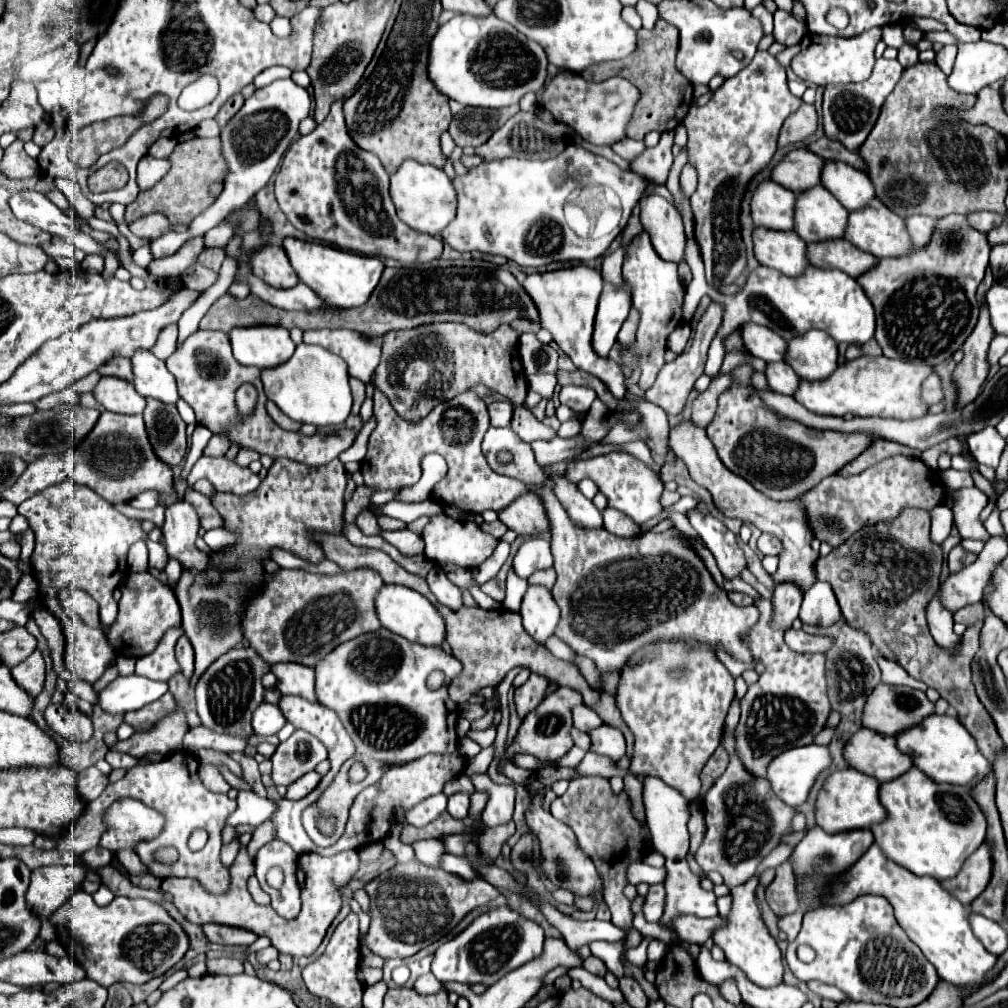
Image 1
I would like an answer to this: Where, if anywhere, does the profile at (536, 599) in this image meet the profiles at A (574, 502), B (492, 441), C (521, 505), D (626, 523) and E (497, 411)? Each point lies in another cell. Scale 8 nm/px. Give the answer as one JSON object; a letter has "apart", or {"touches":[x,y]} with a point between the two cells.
{"A":"apart","B":{"touches":[559,610]},"C":"apart","D":"apart","E":"apart"}

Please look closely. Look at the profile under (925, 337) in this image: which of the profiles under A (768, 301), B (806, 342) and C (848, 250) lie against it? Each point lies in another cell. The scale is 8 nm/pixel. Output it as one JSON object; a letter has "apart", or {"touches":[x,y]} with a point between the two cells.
{"A":{"touches":[870,302]},"B":"apart","C":{"touches":[867,271]}}

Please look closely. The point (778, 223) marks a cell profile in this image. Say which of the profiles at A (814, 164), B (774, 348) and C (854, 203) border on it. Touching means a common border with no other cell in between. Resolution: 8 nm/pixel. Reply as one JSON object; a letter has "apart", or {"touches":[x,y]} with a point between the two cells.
{"A":{"touches":[783,186]},"B":"apart","C":"apart"}

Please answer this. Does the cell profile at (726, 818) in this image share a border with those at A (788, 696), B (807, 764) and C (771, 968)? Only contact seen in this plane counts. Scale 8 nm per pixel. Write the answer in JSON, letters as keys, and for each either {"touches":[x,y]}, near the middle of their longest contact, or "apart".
{"A":{"touches":[741,762]},"B":{"touches":[777,795]},"C":{"touches":[756,869]}}

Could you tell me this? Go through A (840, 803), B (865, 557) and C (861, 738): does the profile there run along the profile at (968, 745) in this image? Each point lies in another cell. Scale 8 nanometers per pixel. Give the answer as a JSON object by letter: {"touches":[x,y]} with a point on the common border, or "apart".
{"A":"apart","B":{"touches":[974,740]},"C":{"touches":[903,752]}}

